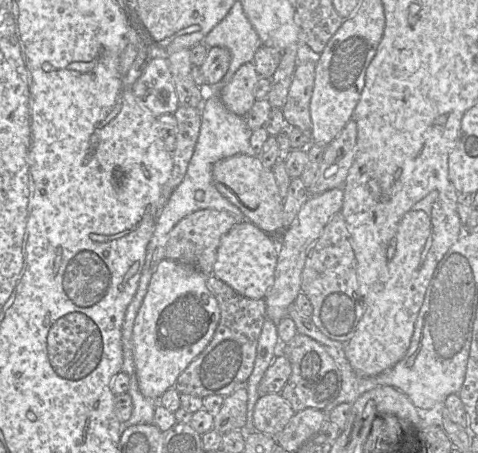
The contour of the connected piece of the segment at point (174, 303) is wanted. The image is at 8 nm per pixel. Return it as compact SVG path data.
M163 259L148 286L134 324L135 376L142 395L152 401L174 387L179 375L206 348L220 320L216 298L206 285L207 277L198 269Z

